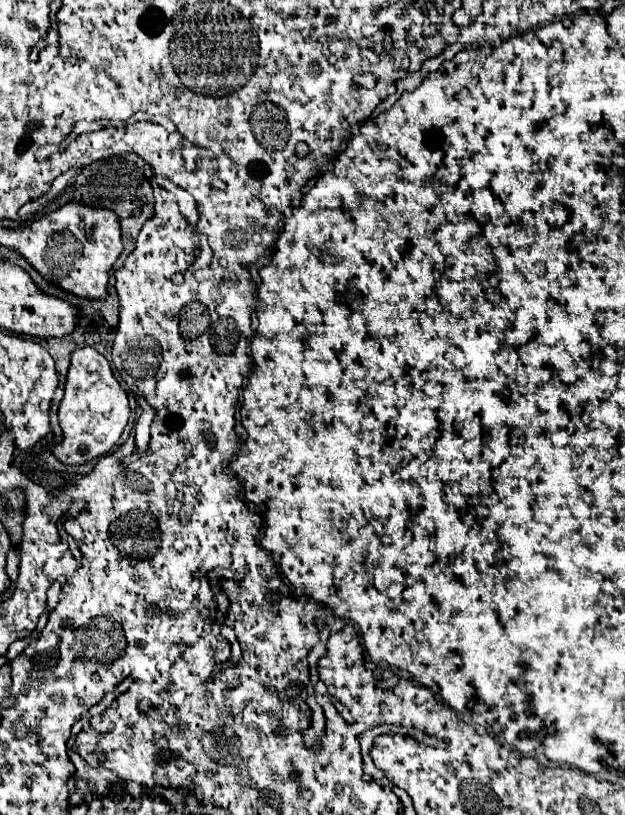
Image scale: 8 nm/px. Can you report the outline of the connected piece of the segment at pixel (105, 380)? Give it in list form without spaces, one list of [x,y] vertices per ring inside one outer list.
[[[93,348],[75,350],[75,354],[71,354],[71,366],[69,366],[67,382],[65,382],[65,394],[63,394],[61,404],[59,404],[59,426],[63,430],[63,442],[53,446],[51,454],[57,460],[65,462],[65,464],[85,464],[85,462],[89,462],[89,460],[93,460],[97,456],[103,456],[121,438],[127,420],[129,420],[129,400],[127,400],[127,394],[119,386],[119,382],[115,380],[113,372],[111,372],[111,366],[105,360],[105,356],[101,356]]]

